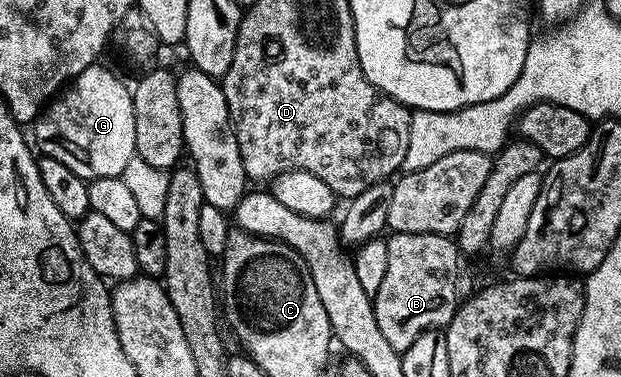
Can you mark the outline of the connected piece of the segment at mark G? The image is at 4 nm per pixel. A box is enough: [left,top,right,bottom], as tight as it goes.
[33,65,136,181]

